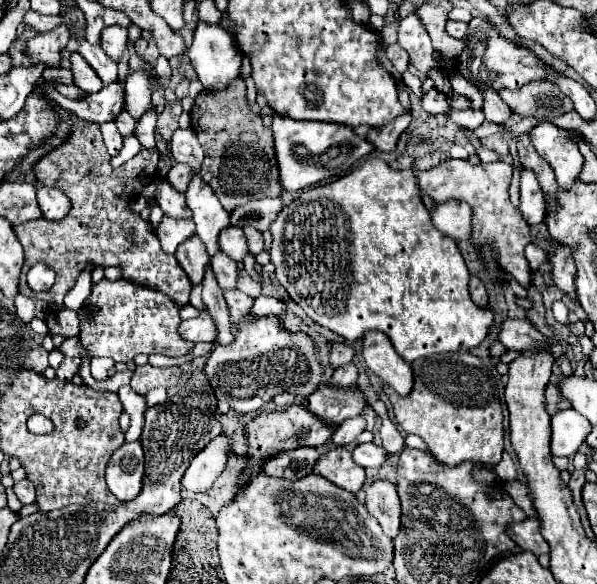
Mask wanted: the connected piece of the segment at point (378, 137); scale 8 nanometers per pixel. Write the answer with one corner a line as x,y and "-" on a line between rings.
399,86
399,98
401,98
401,104
403,104
405,112
403,112
399,118
395,118
393,122
389,122
389,124
385,124
385,126
379,126
379,128
375,128
375,130
371,130
371,132
367,134
369,142
373,142
375,148
379,148
381,152
391,152
391,150
395,150
395,144
397,144
399,134
401,134
401,132
409,126
409,122
411,122
411,100
409,100
409,92
407,92
405,86

